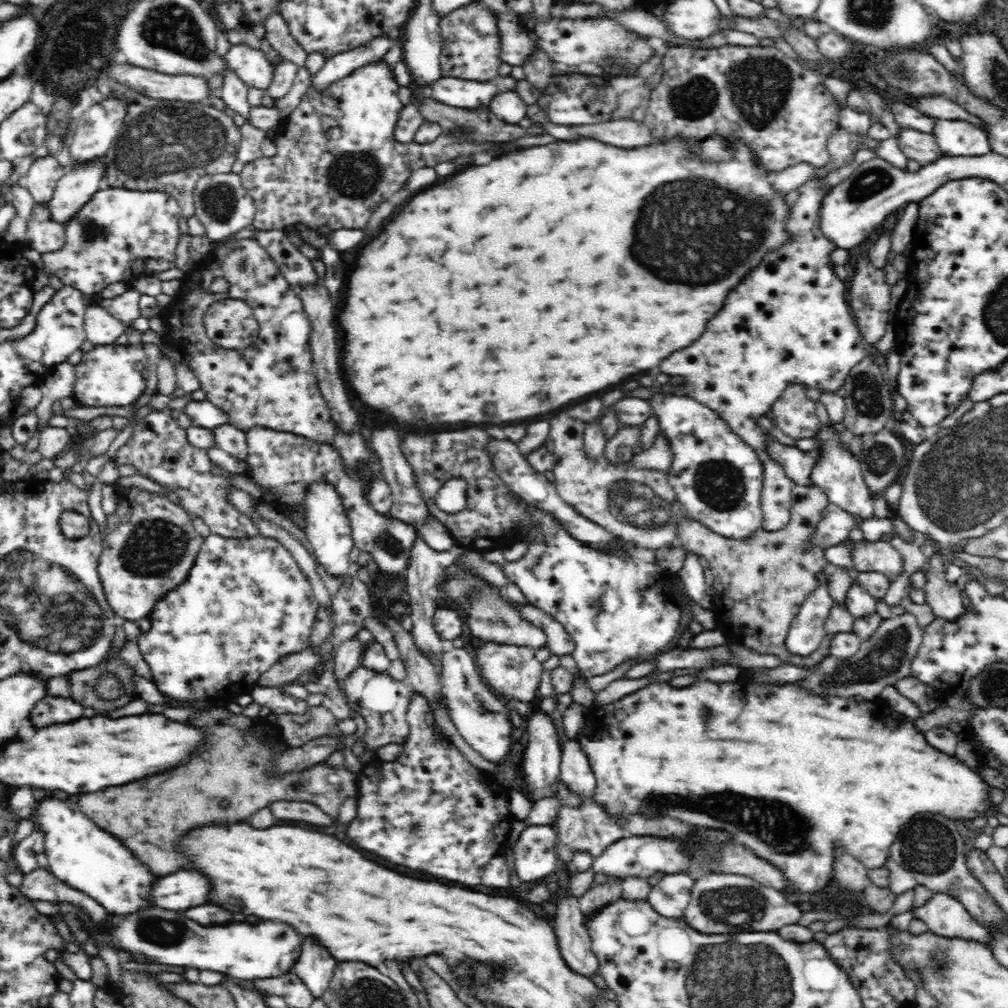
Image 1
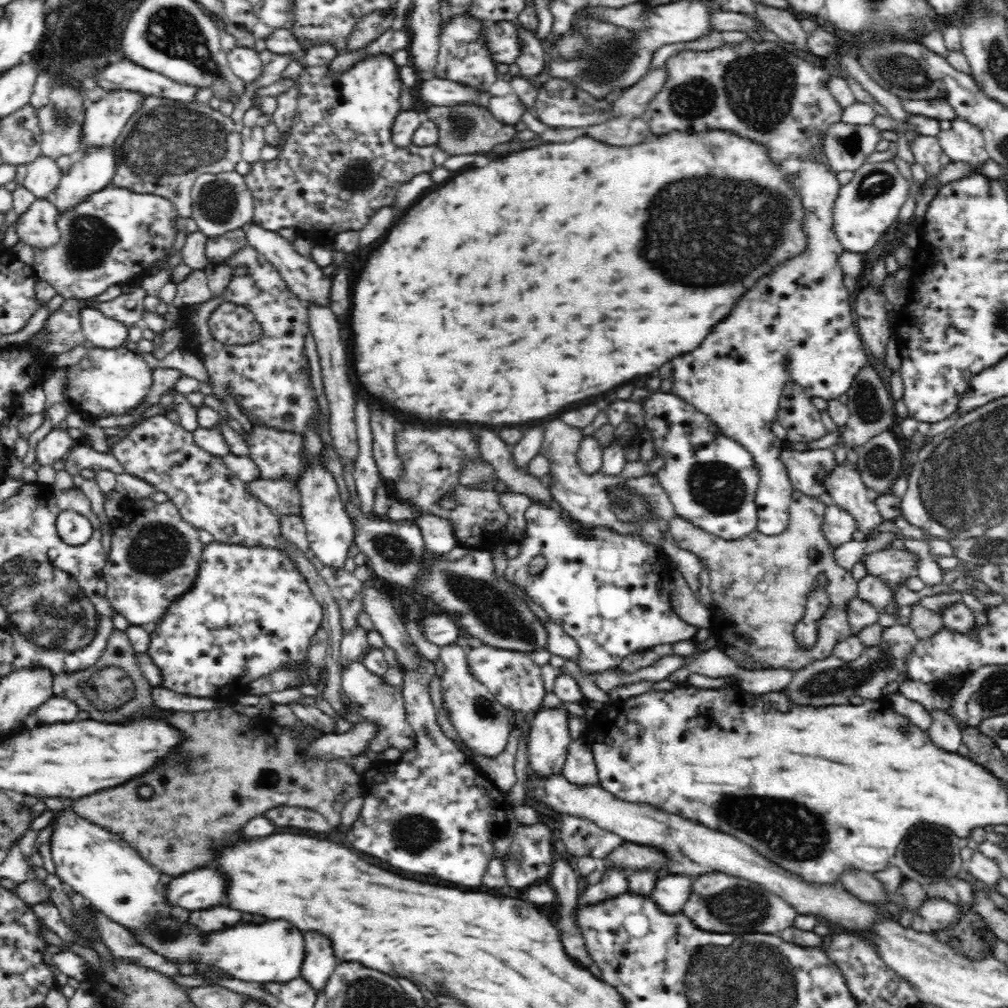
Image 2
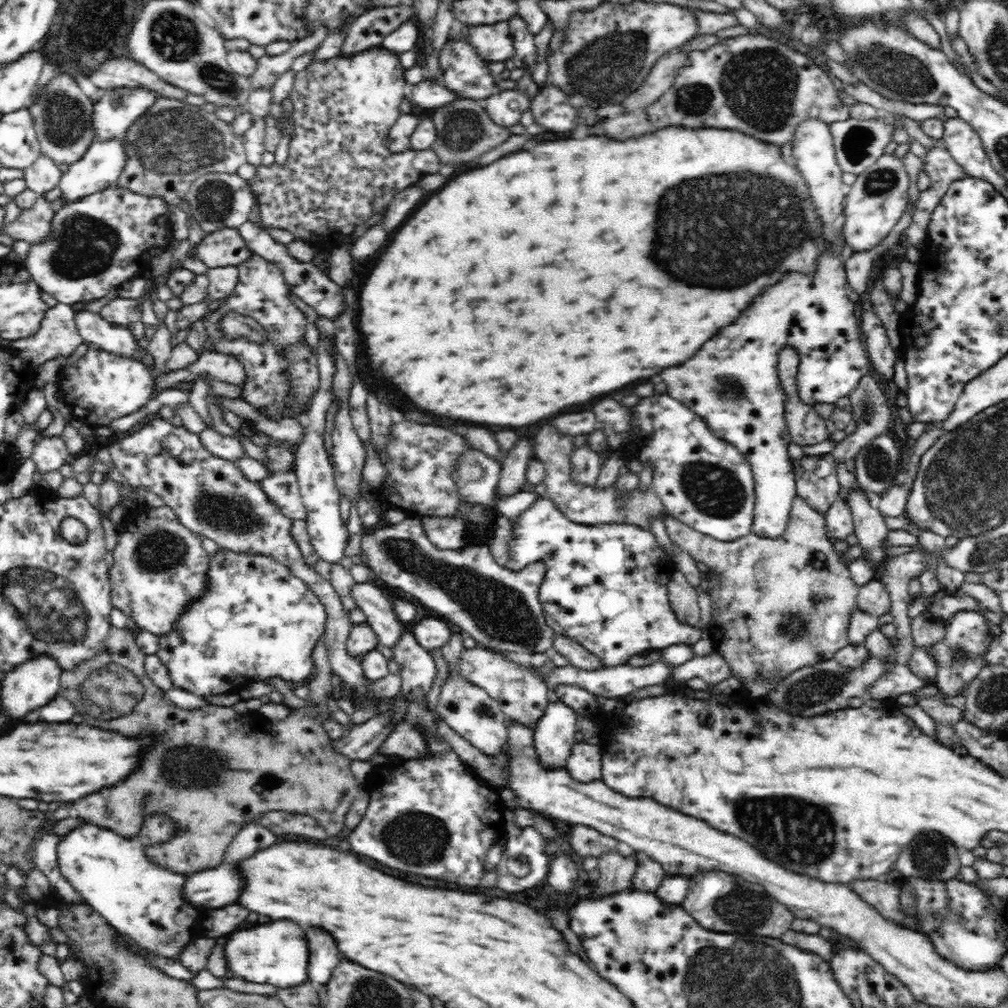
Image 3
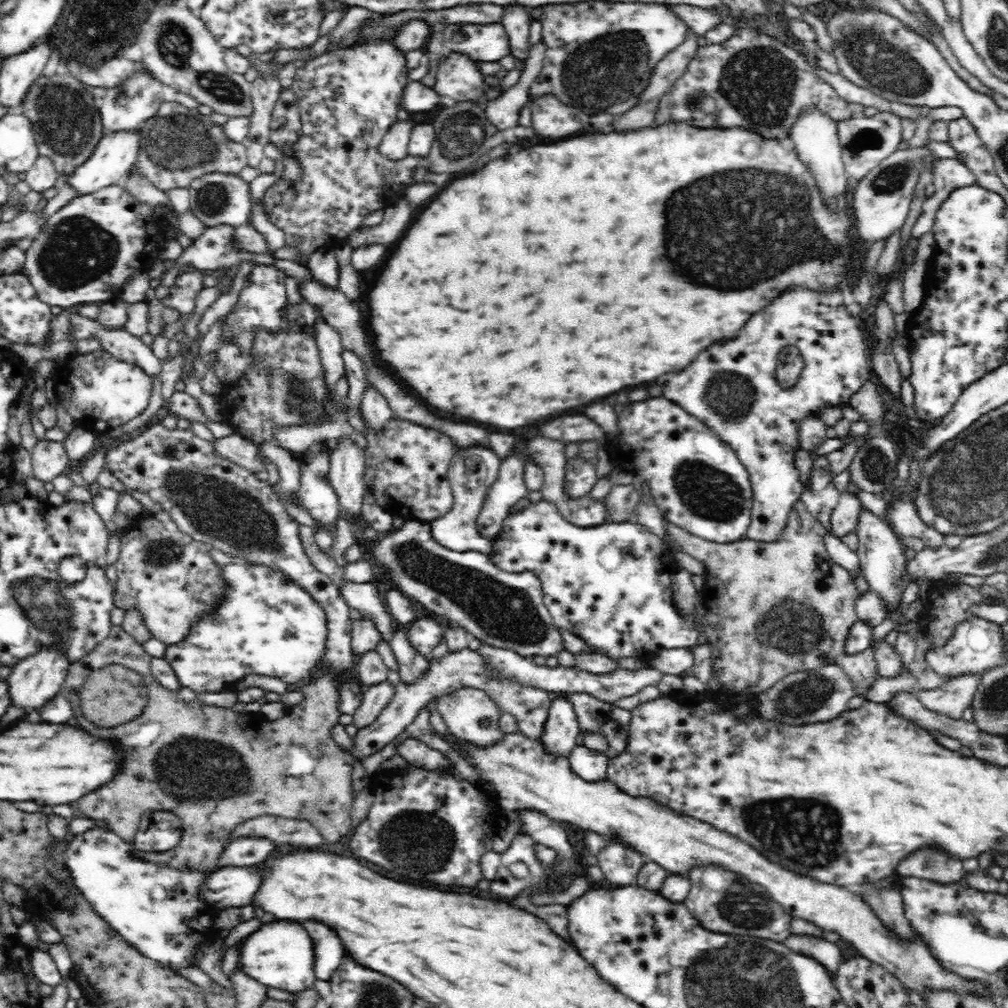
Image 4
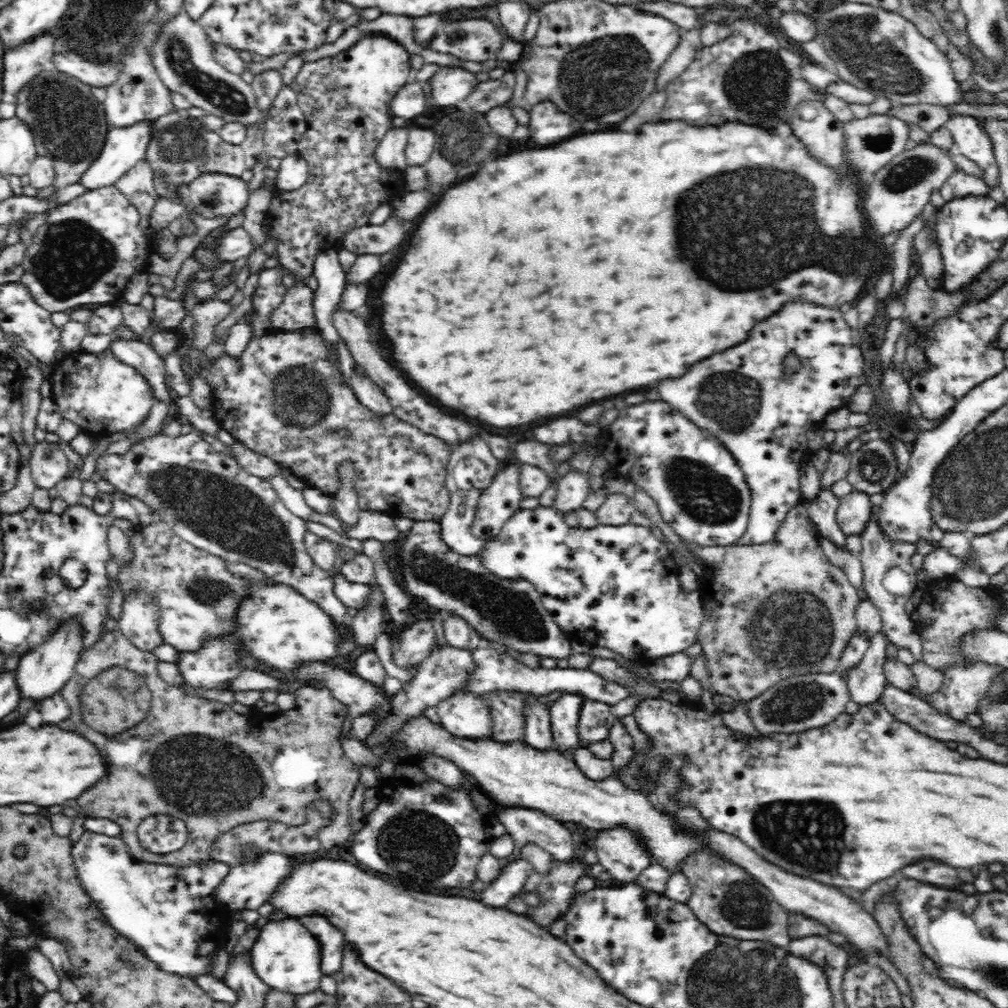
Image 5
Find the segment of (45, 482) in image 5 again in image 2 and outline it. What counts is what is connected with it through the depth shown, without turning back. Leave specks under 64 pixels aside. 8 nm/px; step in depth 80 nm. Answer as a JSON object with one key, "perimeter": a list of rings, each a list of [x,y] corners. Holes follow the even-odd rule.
{"perimeter":[[[56,427],[43,436],[43,439],[36,446],[36,459],[40,465],[52,466],[57,461],[62,461],[65,454],[73,447],[75,433]]]}

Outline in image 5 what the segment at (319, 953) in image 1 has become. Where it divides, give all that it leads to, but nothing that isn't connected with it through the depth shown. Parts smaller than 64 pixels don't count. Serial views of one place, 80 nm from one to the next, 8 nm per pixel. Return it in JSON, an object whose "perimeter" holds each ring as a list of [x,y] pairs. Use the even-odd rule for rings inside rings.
{"perimeter":[[[310,916],[310,918],[302,918],[300,920],[318,940],[320,944],[320,972],[322,976],[332,976],[334,972],[338,972],[342,958],[344,958],[344,940],[342,940],[342,932],[338,932],[334,926],[326,924],[326,920],[322,920],[322,916]]]}

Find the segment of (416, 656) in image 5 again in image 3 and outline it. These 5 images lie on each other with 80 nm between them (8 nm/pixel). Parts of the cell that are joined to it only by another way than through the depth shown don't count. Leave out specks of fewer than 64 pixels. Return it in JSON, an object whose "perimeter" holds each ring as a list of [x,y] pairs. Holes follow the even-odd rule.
{"perimeter":[[[426,617],[415,622],[411,633],[418,644],[430,652],[444,646],[457,631],[458,629],[445,618]]]}

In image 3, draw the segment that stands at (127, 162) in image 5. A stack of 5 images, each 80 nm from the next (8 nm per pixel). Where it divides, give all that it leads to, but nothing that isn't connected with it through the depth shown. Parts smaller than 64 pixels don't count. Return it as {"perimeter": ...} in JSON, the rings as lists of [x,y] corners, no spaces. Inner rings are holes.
{"perimeter":[[[121,139],[106,140],[106,142],[92,141],[90,146],[82,154],[82,158],[71,162],[68,171],[63,173],[58,188],[62,192],[64,205],[76,203],[78,199],[91,196],[111,186],[118,184],[120,171],[124,166],[126,153],[122,146]]]}

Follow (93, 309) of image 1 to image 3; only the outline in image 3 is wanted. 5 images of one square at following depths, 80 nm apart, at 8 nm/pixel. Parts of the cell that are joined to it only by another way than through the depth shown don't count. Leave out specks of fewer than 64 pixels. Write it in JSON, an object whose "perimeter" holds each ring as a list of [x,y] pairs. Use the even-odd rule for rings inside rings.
{"perimeter":[[[82,309],[75,316],[75,326],[84,343],[118,355],[136,357],[148,364],[142,355],[144,349],[132,336],[131,330],[124,325],[105,320],[98,312]]]}

